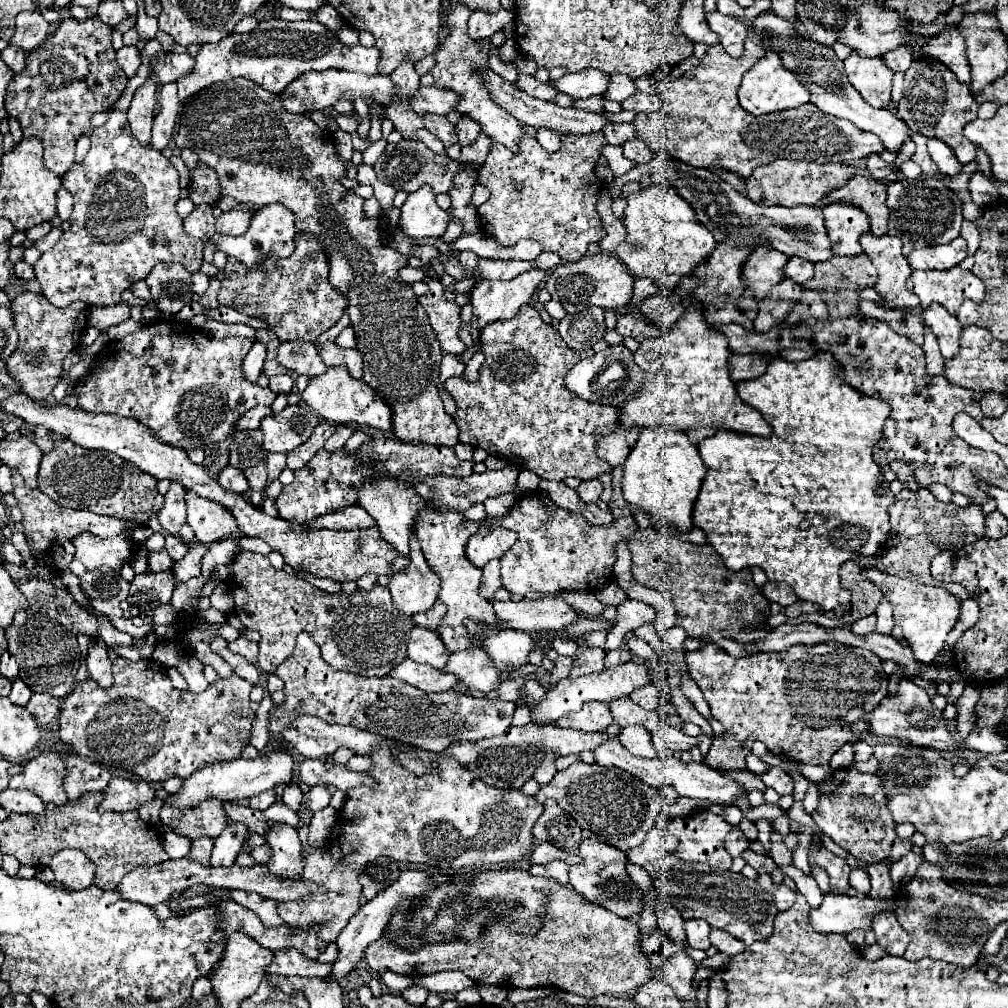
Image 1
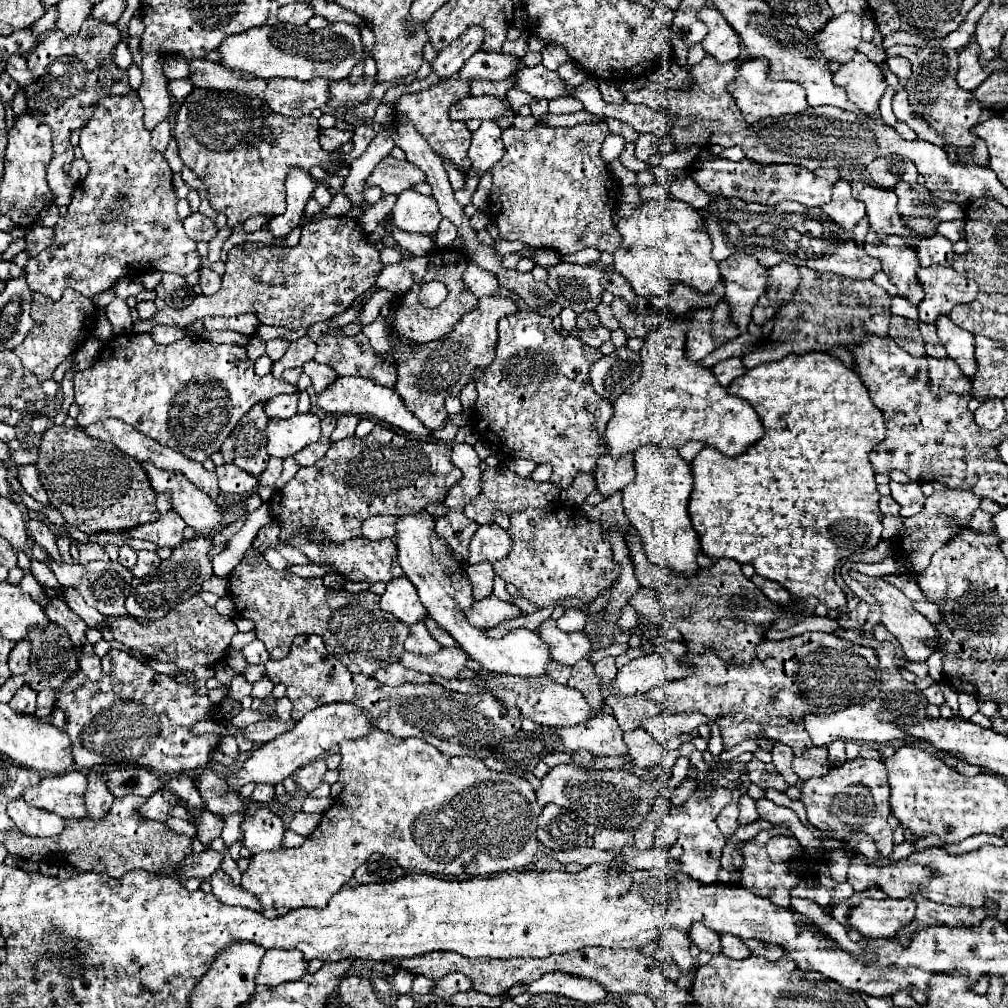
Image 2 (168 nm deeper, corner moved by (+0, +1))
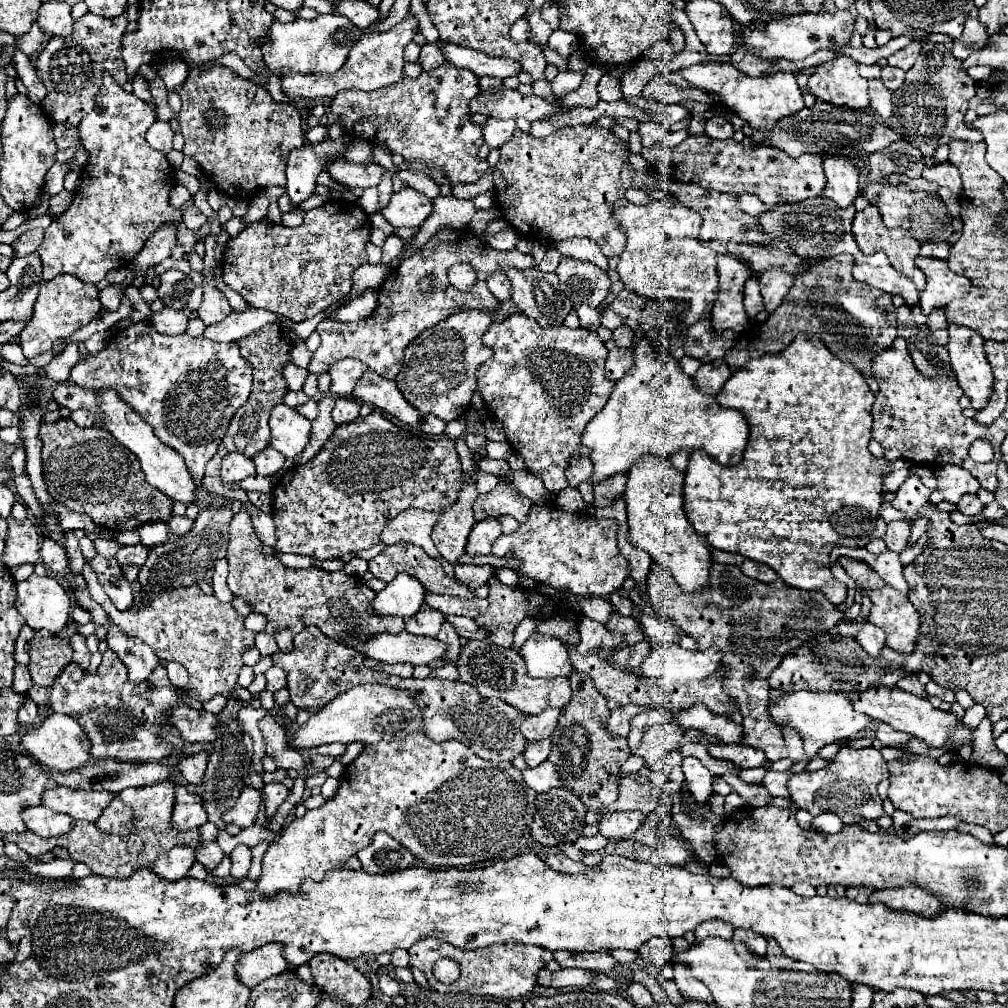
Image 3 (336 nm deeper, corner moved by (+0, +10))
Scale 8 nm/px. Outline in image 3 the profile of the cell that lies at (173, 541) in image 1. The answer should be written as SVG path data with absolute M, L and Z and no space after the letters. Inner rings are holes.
M147 522L139 528L141 542L147 542L149 548L167 542L167 524L165 522Z

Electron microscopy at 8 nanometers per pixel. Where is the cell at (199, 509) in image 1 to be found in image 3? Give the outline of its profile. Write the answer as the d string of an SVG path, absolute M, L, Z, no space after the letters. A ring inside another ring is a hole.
M99 392L99 398L103 402L103 412L107 412L107 424L105 428L123 444L127 446L135 456L137 460L141 462L141 468L145 472L145 478L151 486L155 486L157 490L161 490L165 496L169 496L171 500L179 500L183 502L185 506L193 504L195 498L197 498L197 486L193 484L191 480L191 474L189 474L189 468L183 460L183 456L179 452L175 452L173 448L167 448L155 434L153 434L153 428L129 406L125 406L117 396L115 392Z

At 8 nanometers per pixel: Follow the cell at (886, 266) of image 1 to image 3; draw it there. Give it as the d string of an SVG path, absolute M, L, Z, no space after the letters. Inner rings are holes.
M867 206L865 210L857 212L853 220L853 234L855 234L859 248L865 254L875 254L883 250L889 256L889 262L895 270L911 278L919 288L925 286L925 276L915 266L915 258L919 256L919 242L903 228L895 228L895 230L885 228L879 216L879 210L875 206ZM903 252L907 252L905 262L895 264L895 260L899 260Z

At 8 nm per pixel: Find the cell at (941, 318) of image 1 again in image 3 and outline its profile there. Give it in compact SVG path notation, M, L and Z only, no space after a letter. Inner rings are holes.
M949 324L947 330L951 368L965 396L971 398L971 406L981 410L985 408L993 388L993 372L983 352L983 338L975 330L957 324Z

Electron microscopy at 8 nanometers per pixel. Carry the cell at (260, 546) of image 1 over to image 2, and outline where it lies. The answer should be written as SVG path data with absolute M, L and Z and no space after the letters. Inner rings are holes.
M267 549L265 553L267 553L267 563L269 563L271 569L275 569L275 571L283 571L283 569L289 567L289 563L281 557L281 553L279 553L277 549Z

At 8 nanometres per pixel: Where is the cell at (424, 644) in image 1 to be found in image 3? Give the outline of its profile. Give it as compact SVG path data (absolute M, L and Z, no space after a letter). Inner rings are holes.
M423 608L419 614L405 620L405 630L417 636L437 636L445 616L433 608Z

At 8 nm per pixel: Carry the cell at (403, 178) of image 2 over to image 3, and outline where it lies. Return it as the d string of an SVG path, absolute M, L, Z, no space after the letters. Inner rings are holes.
M333 162L327 172L333 176L333 180L343 182L351 188L369 188L377 186L381 178L391 172L381 164L351 164L351 162Z

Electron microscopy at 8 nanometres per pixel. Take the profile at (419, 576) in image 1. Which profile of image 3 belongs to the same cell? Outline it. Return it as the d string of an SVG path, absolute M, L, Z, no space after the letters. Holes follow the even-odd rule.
M401 572L397 574L373 600L375 614L379 616L415 616L425 600L425 588L413 576Z

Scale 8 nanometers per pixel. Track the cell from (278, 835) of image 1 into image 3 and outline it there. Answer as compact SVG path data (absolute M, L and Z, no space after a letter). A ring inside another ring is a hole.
M245 786L237 804L223 814L223 820L227 824L235 824L239 828L251 828L251 826L255 826L259 806L261 806L261 792L251 786Z

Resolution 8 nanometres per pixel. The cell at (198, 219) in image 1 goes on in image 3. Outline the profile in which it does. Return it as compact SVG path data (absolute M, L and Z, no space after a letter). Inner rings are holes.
M195 206L183 210L183 224L187 224L187 228L191 228L191 230L199 230L205 222L207 222L207 218L205 218Z

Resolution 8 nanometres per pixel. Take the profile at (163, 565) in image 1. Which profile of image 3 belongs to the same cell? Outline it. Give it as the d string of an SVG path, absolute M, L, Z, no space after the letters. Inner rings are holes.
M139 542L139 544L135 544L135 546L123 546L123 548L117 552L115 558L119 560L119 564L121 564L127 580L133 582L133 580L137 578L139 570L141 570L141 566L145 564L147 556L149 556L149 546L145 546L145 544Z

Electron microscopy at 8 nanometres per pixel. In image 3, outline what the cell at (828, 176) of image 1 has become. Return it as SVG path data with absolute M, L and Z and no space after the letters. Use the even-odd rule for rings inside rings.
M689 136L675 148L667 148L655 144L651 148L643 148L641 156L657 170L665 170L671 178L681 182L695 182L703 188L711 188L717 192L749 192L759 196L759 200L767 206L779 202L803 202L811 196L821 196L825 190L825 172L823 160L817 154L803 154L793 158L773 146L757 146L745 150L735 140L713 140L709 136Z

